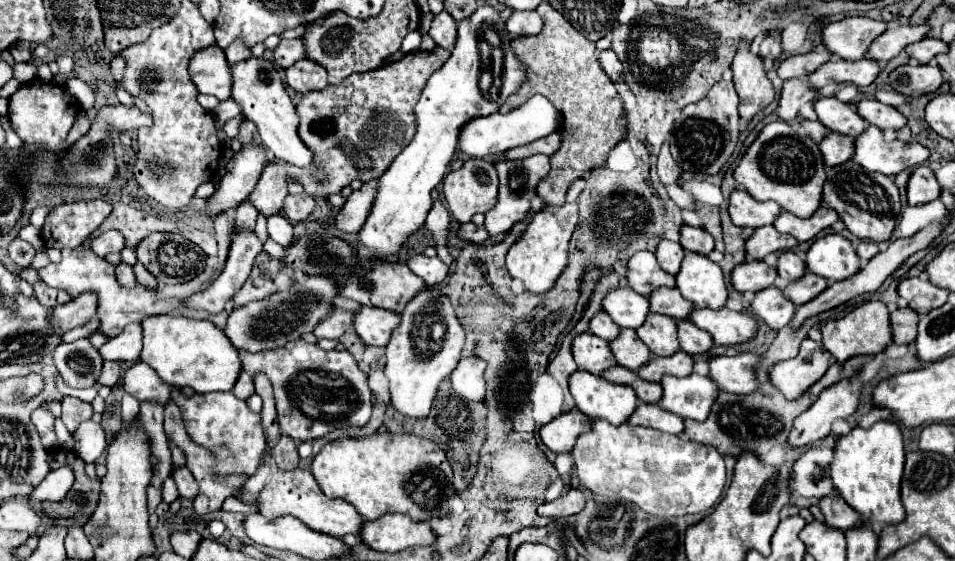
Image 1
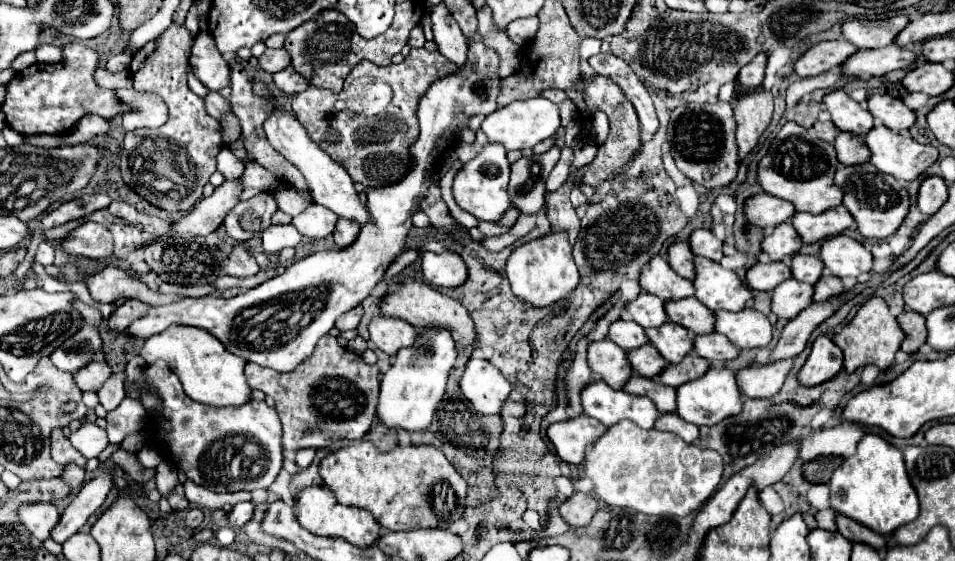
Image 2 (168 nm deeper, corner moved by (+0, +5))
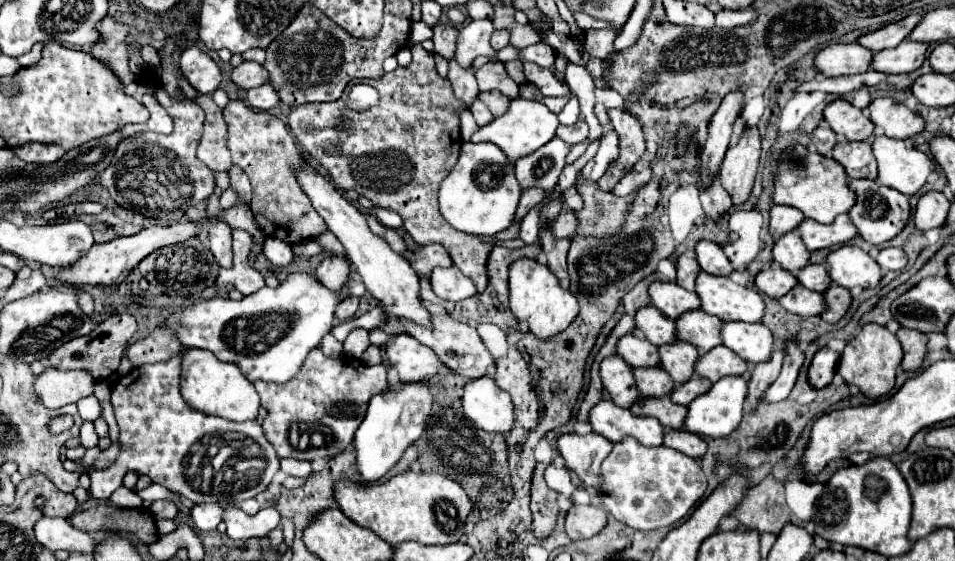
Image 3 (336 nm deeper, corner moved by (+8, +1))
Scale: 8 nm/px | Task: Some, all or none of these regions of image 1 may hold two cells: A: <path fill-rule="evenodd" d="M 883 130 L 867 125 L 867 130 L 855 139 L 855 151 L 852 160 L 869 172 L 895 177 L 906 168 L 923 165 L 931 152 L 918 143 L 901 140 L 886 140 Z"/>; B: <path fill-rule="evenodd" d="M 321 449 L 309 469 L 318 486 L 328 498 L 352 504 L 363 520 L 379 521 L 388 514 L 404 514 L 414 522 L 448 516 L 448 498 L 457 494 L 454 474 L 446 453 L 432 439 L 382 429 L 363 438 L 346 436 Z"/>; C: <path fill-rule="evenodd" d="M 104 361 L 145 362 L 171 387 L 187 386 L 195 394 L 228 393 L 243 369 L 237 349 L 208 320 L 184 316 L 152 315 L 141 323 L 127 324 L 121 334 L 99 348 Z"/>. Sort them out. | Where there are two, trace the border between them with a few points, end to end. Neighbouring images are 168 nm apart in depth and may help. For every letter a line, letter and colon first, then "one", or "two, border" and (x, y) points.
A: one
B: one
C: two, border (141, 323), (142, 348), (139, 353), (139, 360)

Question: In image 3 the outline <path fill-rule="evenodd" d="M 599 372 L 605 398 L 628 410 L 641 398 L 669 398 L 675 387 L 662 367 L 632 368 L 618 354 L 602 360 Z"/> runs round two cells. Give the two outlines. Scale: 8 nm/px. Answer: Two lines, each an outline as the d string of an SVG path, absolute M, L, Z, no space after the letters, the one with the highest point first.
M612 355L602 360L600 365L605 398L623 409L631 409L641 399L636 386L633 368L618 356Z
M662 367L633 368L641 398L669 398L675 387L672 377Z

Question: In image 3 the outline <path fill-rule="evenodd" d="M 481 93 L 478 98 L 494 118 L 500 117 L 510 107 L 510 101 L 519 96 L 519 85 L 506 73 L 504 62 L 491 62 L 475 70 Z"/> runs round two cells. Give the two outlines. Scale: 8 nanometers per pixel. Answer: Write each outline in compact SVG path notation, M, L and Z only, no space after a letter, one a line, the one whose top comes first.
M491 62L475 70L478 87L481 92L498 90L510 100L519 96L519 85L506 73L504 62Z
M498 90L481 92L477 99L480 99L488 107L494 118L498 118L504 114L510 107L511 101L510 97L506 97L506 95L503 95Z

